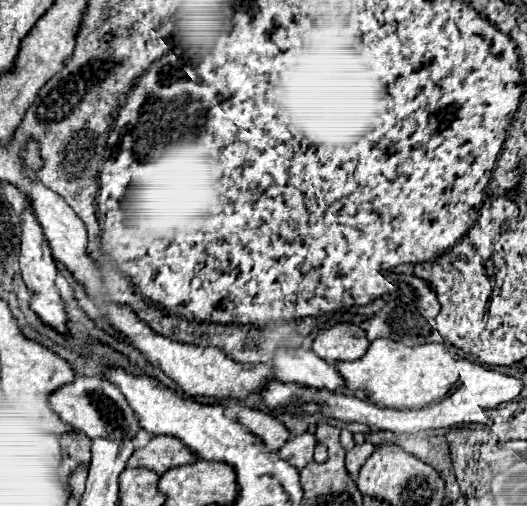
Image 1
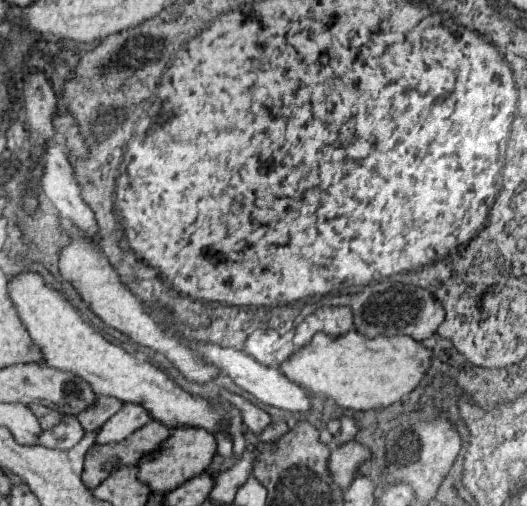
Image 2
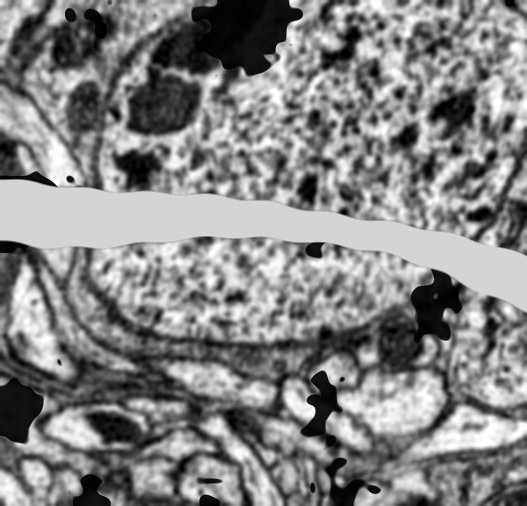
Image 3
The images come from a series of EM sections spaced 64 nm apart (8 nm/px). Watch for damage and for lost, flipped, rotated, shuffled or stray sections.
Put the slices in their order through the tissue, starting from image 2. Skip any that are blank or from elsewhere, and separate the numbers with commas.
2, 1, 3

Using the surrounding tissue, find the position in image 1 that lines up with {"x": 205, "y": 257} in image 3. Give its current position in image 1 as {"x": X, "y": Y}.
{"x": 213, "y": 236}

